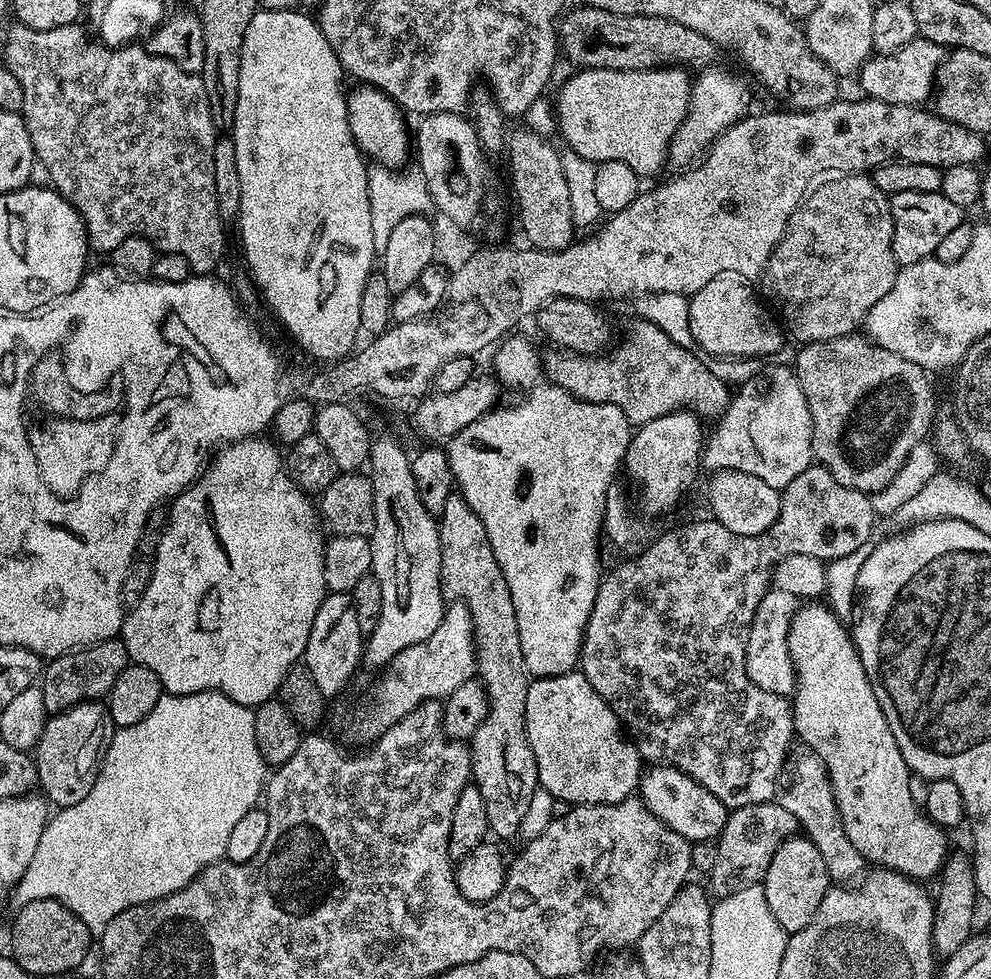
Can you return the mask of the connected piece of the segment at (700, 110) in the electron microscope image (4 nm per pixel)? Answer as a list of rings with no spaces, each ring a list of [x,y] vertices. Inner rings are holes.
[[[709,66],[695,77],[692,84],[692,98],[688,103],[688,113],[678,126],[674,138],[668,147],[668,160],[677,164],[677,169],[684,170],[697,163],[706,149],[718,139],[730,126],[737,124],[749,115],[748,103],[752,92],[740,76],[732,72],[723,72],[720,66]]]

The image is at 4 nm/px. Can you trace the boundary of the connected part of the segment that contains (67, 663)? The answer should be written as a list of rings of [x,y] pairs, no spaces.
[[[123,639],[103,640],[101,644],[89,644],[87,648],[77,648],[47,661],[42,672],[42,687],[46,710],[50,714],[65,712],[83,700],[100,700],[107,697],[108,691],[118,682],[118,674],[128,667],[128,651]]]

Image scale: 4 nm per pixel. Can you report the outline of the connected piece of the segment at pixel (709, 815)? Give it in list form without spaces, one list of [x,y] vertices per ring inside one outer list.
[[[658,764],[641,775],[638,789],[639,799],[659,818],[670,830],[682,834],[693,845],[719,841],[730,809],[724,805],[706,786],[694,782],[694,778],[687,776],[680,768],[673,768],[666,764]]]

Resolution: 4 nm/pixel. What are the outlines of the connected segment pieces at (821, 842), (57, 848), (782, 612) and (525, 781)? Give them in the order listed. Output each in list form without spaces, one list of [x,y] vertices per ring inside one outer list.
[[[807,750],[801,751],[801,753],[796,761],[794,761],[795,759],[791,761],[792,777],[789,778],[788,785],[786,785],[787,780],[783,785],[778,802],[782,806],[786,806],[786,810],[790,810],[790,814],[794,814],[803,835],[816,847],[818,854],[822,854],[822,862],[826,862],[829,881],[840,886],[851,885],[865,871],[865,858],[862,854],[858,854],[858,850],[854,850],[854,842],[850,842],[850,838],[842,826],[842,818],[838,814],[832,783],[822,758],[818,758],[818,754]]]
[[[195,692],[185,696],[161,694],[154,710],[150,710],[150,714],[142,718],[142,722],[134,722],[134,726],[117,728],[104,755],[104,763],[100,765],[98,778],[94,786],[90,786],[90,794],[86,794],[82,802],[74,802],[74,806],[59,809],[49,819],[42,834],[42,842],[38,842],[38,850],[34,850],[34,862],[30,862],[26,874],[16,883],[15,903],[29,904],[35,900],[62,902],[74,914],[78,914],[82,922],[86,922],[93,937],[99,938],[115,916],[122,914],[122,910],[174,894],[185,888],[207,864],[215,864],[217,860],[225,859],[226,841],[229,840],[234,825],[244,817],[246,810],[257,807],[259,800],[256,799],[259,796],[261,799],[266,788],[266,765],[258,750],[258,738],[254,730],[255,717],[253,709],[234,702],[221,692]]]
[[[769,587],[762,602],[758,602],[758,610],[754,610],[746,642],[746,674],[750,682],[754,682],[754,686],[762,686],[762,690],[770,690],[770,694],[785,698],[791,697],[796,690],[796,667],[792,665],[792,655],[788,649],[788,631],[792,619],[796,617],[797,607],[798,597],[794,594]]]
[[[453,494],[450,498],[446,498],[446,506],[438,514],[438,523],[441,542],[441,590],[449,601],[465,604],[470,610],[472,632],[476,635],[476,671],[488,695],[488,713],[486,718],[482,718],[482,726],[478,726],[478,730],[474,730],[470,741],[472,749],[472,780],[474,781],[474,787],[482,794],[482,802],[486,802],[486,818],[488,819],[491,835],[493,837],[515,836],[516,838],[521,835],[520,827],[523,824],[523,818],[526,817],[528,808],[531,806],[532,795],[538,789],[538,766],[534,758],[534,750],[530,750],[530,742],[526,734],[526,694],[528,693],[530,677],[522,658],[522,642],[518,642],[518,618],[514,614],[514,598],[510,598],[510,586],[506,586],[506,574],[502,574],[502,566],[498,566],[498,558],[494,558],[494,550],[490,546],[490,538],[486,534],[486,526],[482,522],[482,518],[478,518],[478,514],[474,514],[474,510],[470,510],[470,506],[464,501],[463,496]]]

